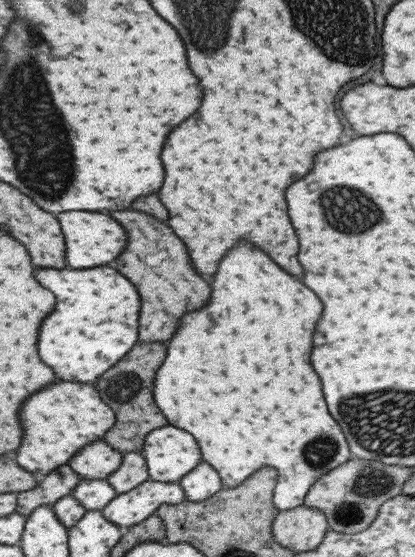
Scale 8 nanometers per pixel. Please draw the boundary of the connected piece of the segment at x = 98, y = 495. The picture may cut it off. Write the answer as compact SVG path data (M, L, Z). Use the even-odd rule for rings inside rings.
M80 478L71 495L80 501L86 511L102 511L117 496L107 479L84 478Z

